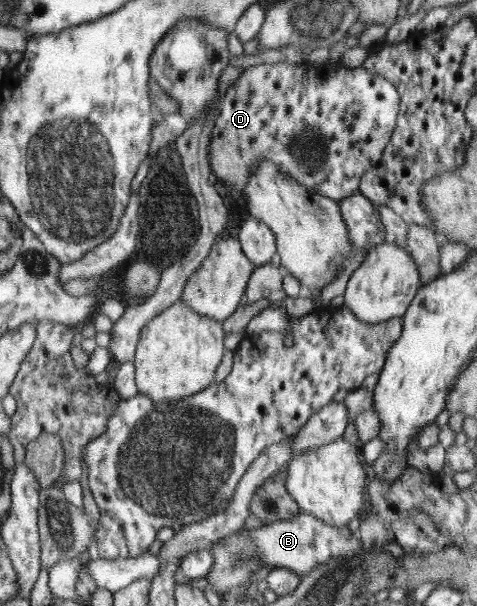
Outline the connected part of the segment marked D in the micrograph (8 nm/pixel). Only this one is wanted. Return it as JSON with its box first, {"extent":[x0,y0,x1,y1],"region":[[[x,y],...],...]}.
{"extent":[209,62,401,204],"region":[[[301,62],[300,64],[276,63],[272,65],[263,64],[251,66],[243,69],[238,78],[225,90],[223,102],[219,109],[219,114],[215,118],[215,125],[210,136],[211,151],[209,151],[209,162],[211,168],[212,182],[219,187],[221,195],[227,198],[228,204],[233,202],[246,202],[248,198],[247,188],[249,176],[253,174],[253,168],[261,160],[271,160],[273,164],[277,164],[277,168],[281,168],[281,172],[285,172],[289,176],[293,176],[295,180],[302,185],[312,189],[321,196],[340,201],[348,196],[355,195],[360,190],[360,180],[365,172],[374,170],[379,159],[381,159],[385,146],[391,138],[393,128],[395,128],[395,118],[401,106],[401,97],[399,96],[396,85],[385,78],[384,74],[369,72],[368,69],[361,67],[349,68],[343,64],[313,64],[310,62]]]}

